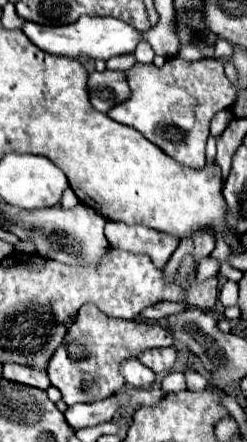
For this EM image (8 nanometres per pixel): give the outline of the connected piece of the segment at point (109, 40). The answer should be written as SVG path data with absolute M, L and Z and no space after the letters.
M79 17L75 23L69 25L39 25L27 21L23 25L23 33L45 53L59 55L59 57L73 57L79 59L81 55L87 55L91 59L103 59L107 61L109 57L115 55L127 55L133 53L137 43L141 41L141 33L133 29L131 25L113 19L113 17Z

